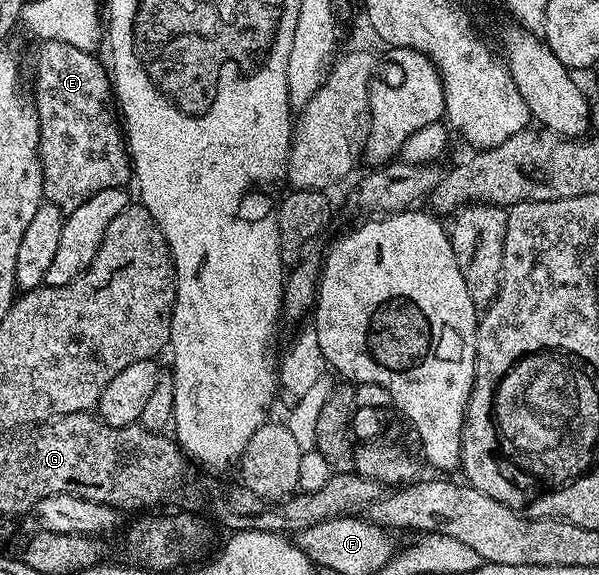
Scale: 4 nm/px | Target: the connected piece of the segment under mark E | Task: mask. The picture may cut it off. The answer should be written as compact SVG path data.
M60 40L42 42L39 47L34 58L32 101L40 128L42 193L45 201L69 212L80 208L88 196L104 192L104 188L129 187L130 151L123 127L106 103L106 97L109 99L112 94L112 78L107 67L98 63L98 54L72 48L72 44Z

